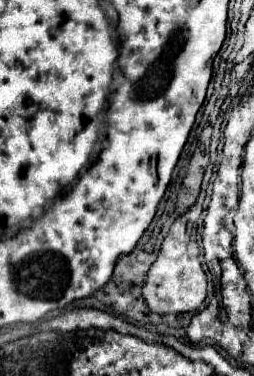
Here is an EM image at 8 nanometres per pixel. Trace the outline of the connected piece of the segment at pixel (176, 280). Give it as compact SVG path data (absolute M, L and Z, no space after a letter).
M200 204L182 214L170 228L170 234L164 238L160 246L160 254L156 262L150 266L146 274L146 282L142 286L142 296L148 308L156 314L180 314L198 310L206 300L206 274L198 260L198 244L196 244L196 220L200 216Z

